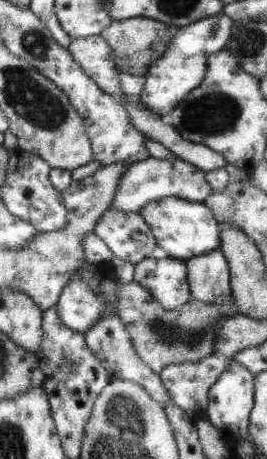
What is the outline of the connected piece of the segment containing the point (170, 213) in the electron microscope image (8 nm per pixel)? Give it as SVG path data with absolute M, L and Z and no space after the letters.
M177 197L162 198L146 204L140 215L149 225L157 246L163 248L168 257L185 261L200 254L209 254L221 246L222 226L204 202L189 202Z

